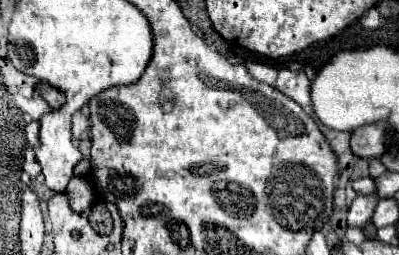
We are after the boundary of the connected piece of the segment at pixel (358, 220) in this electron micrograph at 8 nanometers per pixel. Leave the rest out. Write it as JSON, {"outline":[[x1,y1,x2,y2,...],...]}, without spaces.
{"outline":[[358,194,348,210,348,226,362,228,372,218,372,212,374,212,378,202,380,202,378,194,368,194,368,196]]}

